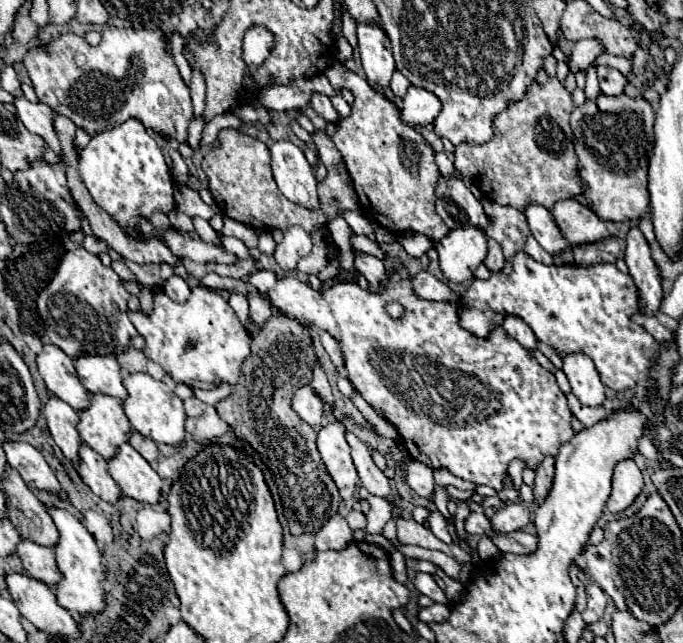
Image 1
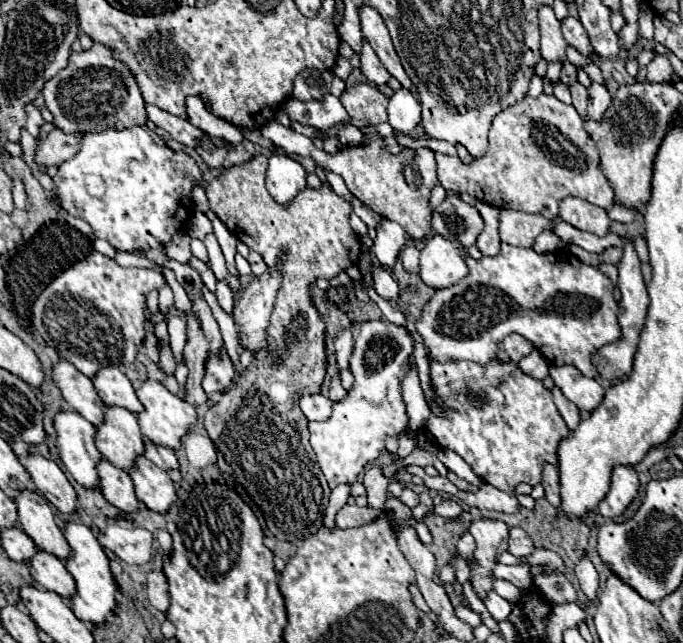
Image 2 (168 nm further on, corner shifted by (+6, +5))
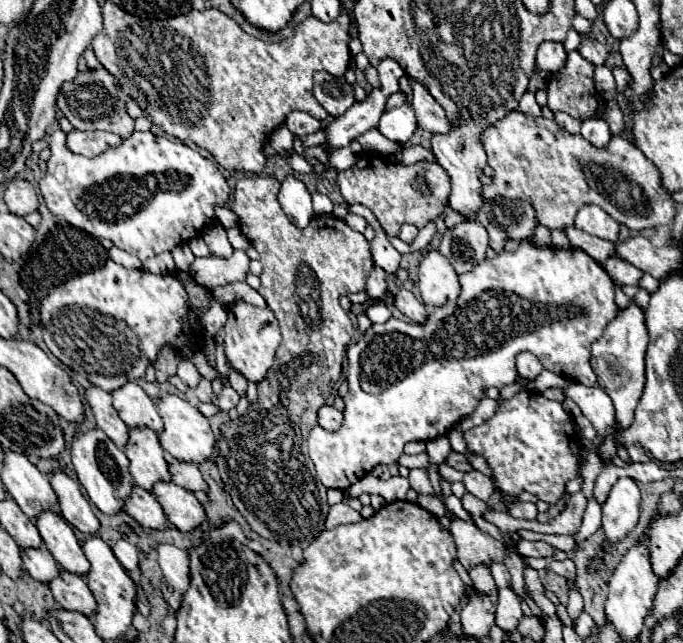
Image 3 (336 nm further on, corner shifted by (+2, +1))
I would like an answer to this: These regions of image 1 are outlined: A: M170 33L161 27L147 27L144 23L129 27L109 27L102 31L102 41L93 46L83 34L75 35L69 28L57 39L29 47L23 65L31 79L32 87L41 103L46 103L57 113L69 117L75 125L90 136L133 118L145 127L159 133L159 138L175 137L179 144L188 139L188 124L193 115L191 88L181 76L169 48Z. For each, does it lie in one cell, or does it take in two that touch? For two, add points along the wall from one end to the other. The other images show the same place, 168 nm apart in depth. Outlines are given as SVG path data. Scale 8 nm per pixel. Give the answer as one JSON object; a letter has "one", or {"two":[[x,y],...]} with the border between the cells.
{"A":"one"}

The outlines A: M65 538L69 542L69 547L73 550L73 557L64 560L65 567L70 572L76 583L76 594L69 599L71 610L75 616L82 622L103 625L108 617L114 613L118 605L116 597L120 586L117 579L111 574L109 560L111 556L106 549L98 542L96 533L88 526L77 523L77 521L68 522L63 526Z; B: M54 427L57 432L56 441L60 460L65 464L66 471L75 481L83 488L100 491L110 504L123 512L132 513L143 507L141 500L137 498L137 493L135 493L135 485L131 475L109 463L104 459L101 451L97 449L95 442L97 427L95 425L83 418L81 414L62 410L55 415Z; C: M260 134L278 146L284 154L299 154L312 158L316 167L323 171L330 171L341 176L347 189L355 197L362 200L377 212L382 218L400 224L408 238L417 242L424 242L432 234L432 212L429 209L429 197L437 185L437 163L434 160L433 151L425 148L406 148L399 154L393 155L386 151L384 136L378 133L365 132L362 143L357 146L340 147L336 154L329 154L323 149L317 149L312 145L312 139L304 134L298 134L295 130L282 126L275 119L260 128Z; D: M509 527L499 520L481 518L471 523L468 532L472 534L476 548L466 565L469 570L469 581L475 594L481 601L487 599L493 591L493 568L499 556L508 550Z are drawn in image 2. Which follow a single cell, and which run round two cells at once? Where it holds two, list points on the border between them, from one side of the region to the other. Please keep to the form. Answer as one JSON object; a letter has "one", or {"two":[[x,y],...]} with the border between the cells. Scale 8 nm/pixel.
{"A":"one","B":{"two":[[103,458],[96,466],[100,490]]},"C":"one","D":"one"}

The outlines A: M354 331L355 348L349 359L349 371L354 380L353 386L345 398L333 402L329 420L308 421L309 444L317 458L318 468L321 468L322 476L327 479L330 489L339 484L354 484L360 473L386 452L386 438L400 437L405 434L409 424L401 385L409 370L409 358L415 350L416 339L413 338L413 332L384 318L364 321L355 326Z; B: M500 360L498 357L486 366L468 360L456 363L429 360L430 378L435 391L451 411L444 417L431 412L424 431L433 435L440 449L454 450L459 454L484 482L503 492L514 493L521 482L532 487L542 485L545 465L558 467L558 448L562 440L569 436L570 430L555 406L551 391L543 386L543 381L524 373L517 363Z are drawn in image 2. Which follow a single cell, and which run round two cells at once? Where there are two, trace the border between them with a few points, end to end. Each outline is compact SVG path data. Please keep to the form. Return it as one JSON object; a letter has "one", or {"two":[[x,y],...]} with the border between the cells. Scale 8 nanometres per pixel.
{"A":"one","B":"one"}

